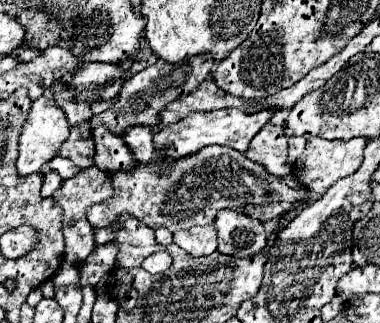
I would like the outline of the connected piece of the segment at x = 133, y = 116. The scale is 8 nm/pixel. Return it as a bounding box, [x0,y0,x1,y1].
[88,55,212,135]

